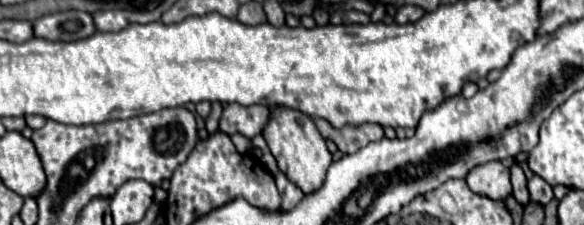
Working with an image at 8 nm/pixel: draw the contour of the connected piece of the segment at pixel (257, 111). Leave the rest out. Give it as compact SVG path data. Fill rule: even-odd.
M230 103L224 107L220 117L220 131L226 135L240 133L246 139L252 139L254 135L262 133L266 123L270 121L270 109L268 107L240 107L240 103Z

